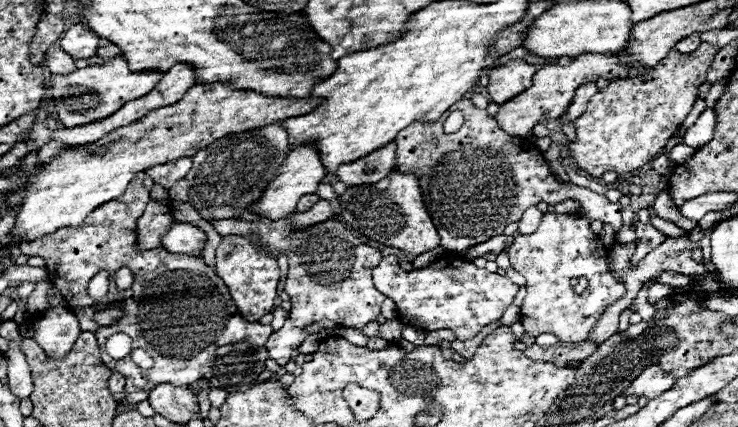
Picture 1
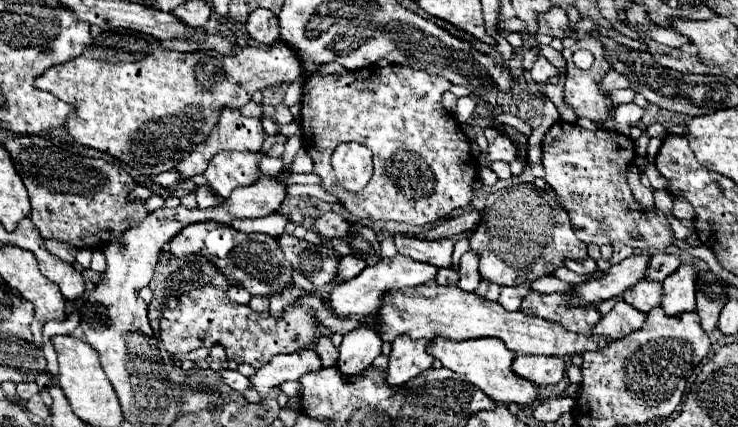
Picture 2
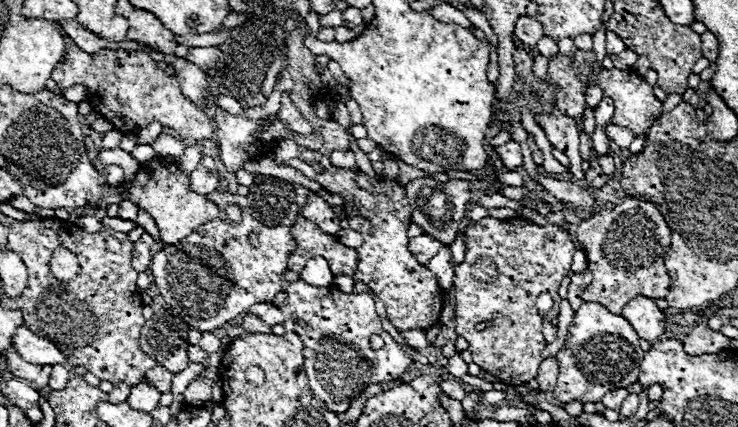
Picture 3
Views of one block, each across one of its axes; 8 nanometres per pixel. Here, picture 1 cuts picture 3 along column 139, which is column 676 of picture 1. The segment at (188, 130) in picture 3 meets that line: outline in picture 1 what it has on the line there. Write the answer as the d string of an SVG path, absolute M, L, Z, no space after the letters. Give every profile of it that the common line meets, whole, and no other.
M706 42L692 54L672 50L656 68L640 76L616 78L608 88L598 90L590 98L586 112L574 120L576 140L568 142L568 156L576 166L596 178L606 172L624 176L654 160L692 110L716 52Z

